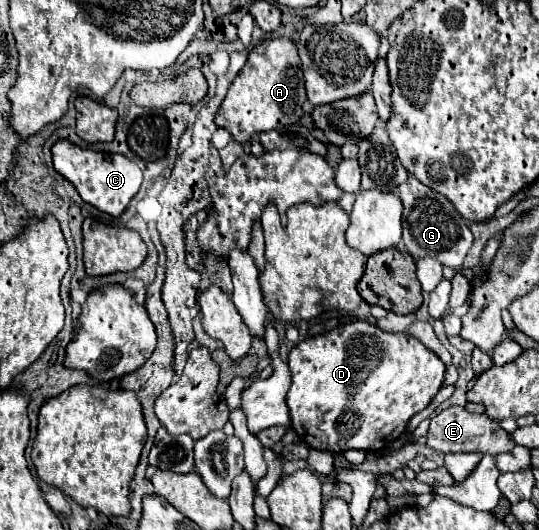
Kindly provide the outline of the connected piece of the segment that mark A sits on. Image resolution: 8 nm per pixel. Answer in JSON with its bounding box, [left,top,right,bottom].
[214,38,304,144]

